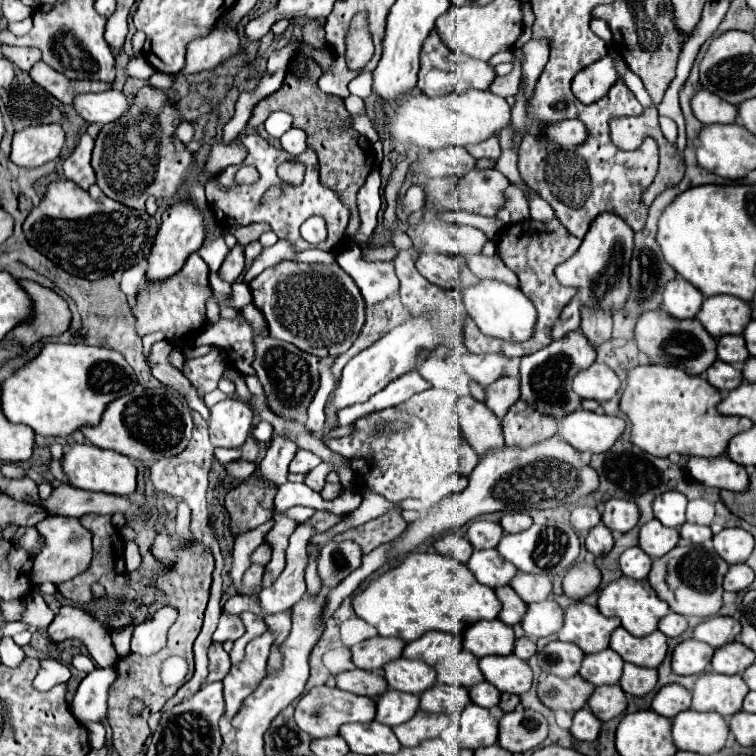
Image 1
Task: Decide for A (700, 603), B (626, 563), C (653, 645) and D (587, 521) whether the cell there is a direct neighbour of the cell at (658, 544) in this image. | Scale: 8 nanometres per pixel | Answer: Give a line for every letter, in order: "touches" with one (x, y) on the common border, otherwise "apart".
A: touches (667, 552)
B: touches (645, 552)
C: apart
D: apart

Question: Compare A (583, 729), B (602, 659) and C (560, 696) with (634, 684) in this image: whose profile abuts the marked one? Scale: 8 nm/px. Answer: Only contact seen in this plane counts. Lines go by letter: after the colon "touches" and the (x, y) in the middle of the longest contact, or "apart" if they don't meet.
A: apart
B: touches (622, 673)
C: apart

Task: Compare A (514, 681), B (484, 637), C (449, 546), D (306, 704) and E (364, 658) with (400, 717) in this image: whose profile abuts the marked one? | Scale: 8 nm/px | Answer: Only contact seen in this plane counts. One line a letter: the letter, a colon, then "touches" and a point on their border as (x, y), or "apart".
A: apart
B: apart
C: apart
D: touches (376, 709)
E: apart

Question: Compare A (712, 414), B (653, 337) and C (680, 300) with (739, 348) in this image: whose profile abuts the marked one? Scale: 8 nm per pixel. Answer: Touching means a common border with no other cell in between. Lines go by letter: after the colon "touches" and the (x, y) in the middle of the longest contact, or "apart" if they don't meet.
A: apart
B: touches (716, 349)
C: apart

